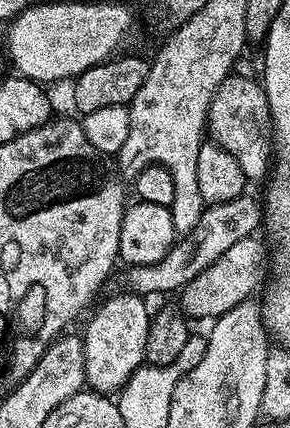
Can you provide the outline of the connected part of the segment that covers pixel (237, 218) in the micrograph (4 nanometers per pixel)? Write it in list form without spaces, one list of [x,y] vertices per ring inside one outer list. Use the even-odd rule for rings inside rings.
[[[244,195],[237,199],[229,199],[229,203],[220,205],[208,205],[203,210],[201,219],[197,219],[190,226],[191,237],[176,240],[175,246],[161,259],[161,263],[153,263],[149,267],[130,266],[127,272],[126,292],[148,295],[147,293],[172,293],[178,294],[190,283],[205,267],[217,263],[233,243],[238,243],[246,237],[254,237],[260,232],[265,221],[265,209],[259,205],[250,195]]]

